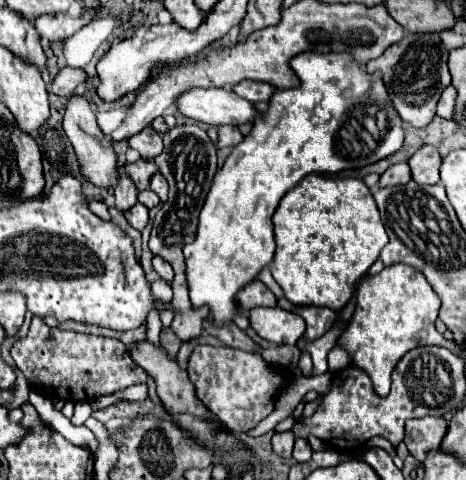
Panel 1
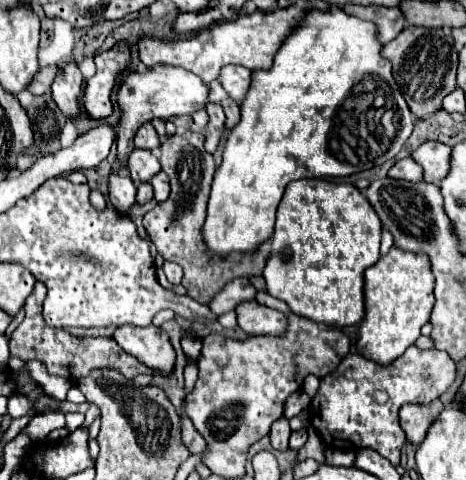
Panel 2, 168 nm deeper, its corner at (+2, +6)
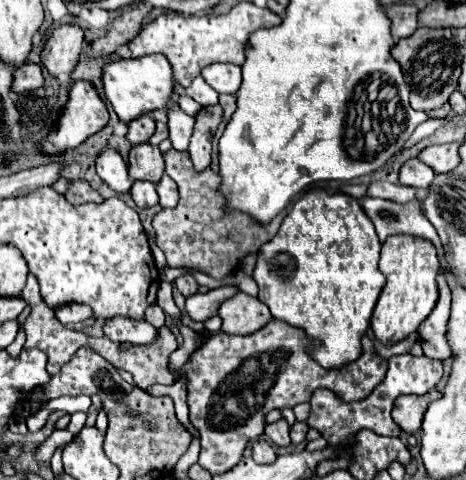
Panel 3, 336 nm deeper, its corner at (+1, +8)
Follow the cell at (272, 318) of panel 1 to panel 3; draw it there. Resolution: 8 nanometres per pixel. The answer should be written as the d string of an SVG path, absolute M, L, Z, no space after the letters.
M243 292L225 300L219 308L219 316L223 320L221 330L227 334L251 334L273 318L269 308L259 298Z

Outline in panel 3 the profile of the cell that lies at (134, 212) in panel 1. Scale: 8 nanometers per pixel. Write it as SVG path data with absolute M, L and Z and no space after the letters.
M107 146L103 152L99 152L95 166L97 166L97 174L101 176L101 180L107 182L115 192L119 194L129 192L133 180L127 174L125 160L121 158L121 154L115 148Z

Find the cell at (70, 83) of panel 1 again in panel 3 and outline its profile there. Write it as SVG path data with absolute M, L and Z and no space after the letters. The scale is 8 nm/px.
M27 62L21 68L15 68L15 72L13 72L13 84L11 84L13 92L37 90L41 86L43 86L43 74L41 74L41 66L39 64Z

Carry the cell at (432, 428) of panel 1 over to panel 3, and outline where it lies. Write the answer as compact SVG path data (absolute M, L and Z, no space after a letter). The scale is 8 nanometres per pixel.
M435 388L429 390L425 396L399 396L393 406L393 420L403 432L417 434L427 406L437 398L441 398L441 392Z

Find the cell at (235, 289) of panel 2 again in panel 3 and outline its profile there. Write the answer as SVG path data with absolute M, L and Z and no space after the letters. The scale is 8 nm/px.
M233 286L209 290L205 294L193 294L185 300L185 314L195 322L205 322L207 318L215 316L221 302L231 298L233 294L237 294L237 288L233 288Z

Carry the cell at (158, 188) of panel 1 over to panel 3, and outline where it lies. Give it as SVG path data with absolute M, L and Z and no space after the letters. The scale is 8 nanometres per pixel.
M163 176L161 178L161 182L157 184L157 194L159 194L159 204L163 208L175 208L177 202L179 202L177 184L169 176Z

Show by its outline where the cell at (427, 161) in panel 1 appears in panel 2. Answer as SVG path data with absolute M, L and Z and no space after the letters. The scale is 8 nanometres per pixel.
M424 142L414 152L412 158L424 168L424 180L438 184L450 170L450 146L440 142Z

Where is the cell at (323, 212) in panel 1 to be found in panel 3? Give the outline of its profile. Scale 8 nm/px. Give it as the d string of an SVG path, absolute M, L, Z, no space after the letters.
M311 190L301 200L293 202L277 236L261 246L253 270L253 280L259 286L257 298L267 304L273 318L301 328L311 342L319 342L307 350L315 356L317 364L325 370L339 370L361 356L361 338L369 328L375 302L385 286L385 276L379 270L379 252L381 242L377 240L375 228L355 198Z

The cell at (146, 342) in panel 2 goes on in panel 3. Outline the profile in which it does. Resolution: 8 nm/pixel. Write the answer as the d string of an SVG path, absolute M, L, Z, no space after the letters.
M115 316L107 320L103 332L113 342L129 342L129 344L151 344L157 340L157 328L145 320L125 320Z

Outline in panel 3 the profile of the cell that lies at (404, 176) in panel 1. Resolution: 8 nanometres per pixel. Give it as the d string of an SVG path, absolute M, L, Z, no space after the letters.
M417 158L407 160L399 172L399 182L403 186L411 186L411 188L429 188L433 178L435 178L433 168L429 168L427 164L423 164Z

